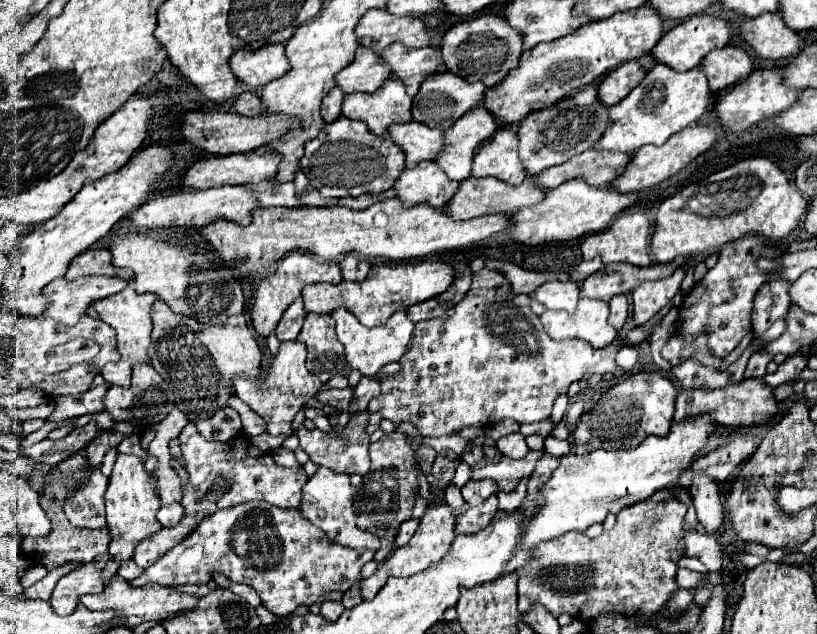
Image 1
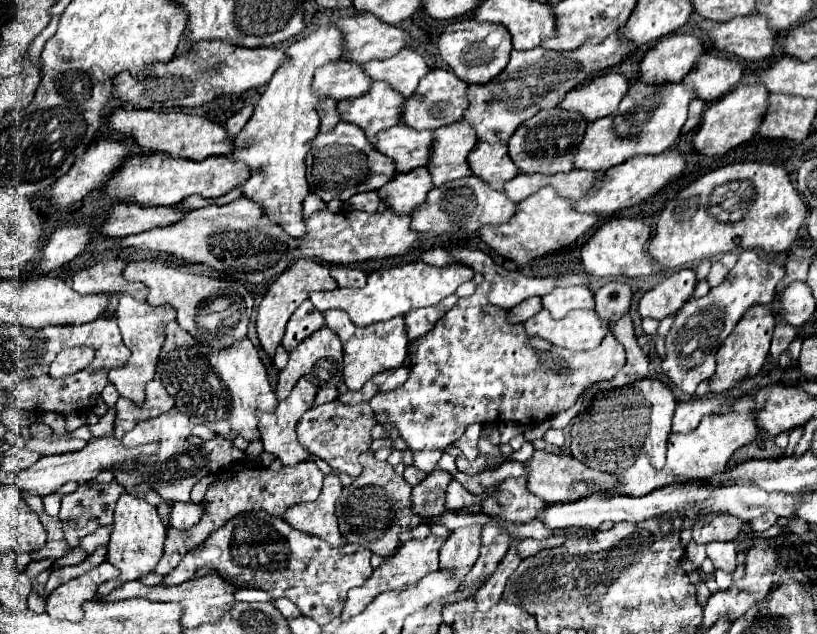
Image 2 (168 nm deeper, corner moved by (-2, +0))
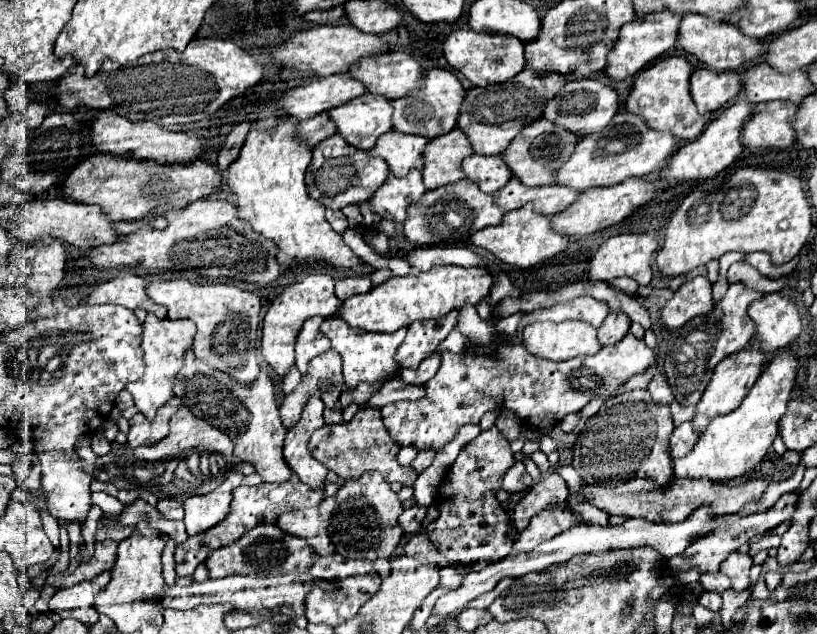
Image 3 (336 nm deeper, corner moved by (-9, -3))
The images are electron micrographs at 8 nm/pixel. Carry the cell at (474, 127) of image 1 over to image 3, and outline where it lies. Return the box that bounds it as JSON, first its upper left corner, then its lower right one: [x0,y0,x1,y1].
[423,128,471,190]

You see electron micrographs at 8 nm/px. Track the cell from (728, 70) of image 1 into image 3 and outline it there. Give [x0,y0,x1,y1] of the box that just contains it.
[691,68,743,112]

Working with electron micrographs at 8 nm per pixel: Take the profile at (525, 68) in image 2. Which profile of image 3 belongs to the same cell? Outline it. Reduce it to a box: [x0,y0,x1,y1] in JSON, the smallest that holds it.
[459,64,569,154]

